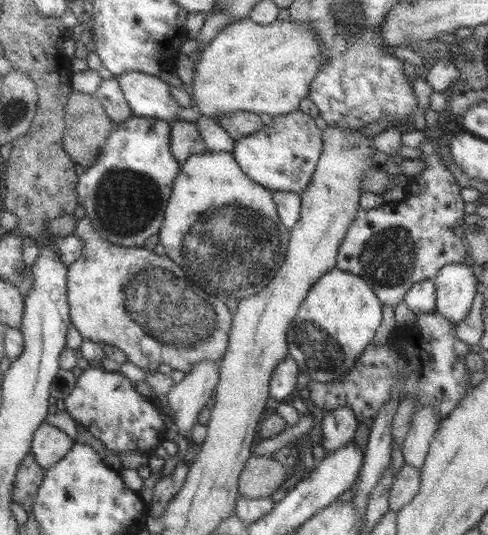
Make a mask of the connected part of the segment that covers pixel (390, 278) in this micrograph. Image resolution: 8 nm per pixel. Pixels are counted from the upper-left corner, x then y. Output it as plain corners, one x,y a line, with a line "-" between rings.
431,132
428,138
422,140
417,149
420,151
419,159
424,162
424,170
416,177
408,177
407,187
405,189
404,198
390,205
382,203
379,207
372,210
356,211
354,221
348,225
346,234
341,240
338,247
335,268
348,272
354,276
366,280
370,288
374,291
376,298
381,304
394,307
398,302
402,302
404,293
410,289
410,285
418,281
434,280
442,266
448,264
463,264
467,256
467,245
462,243
461,237
455,236
453,228
462,224
462,219
465,215
463,206
465,203
460,196
461,187
455,182
452,177
452,172
446,168
441,162
439,156
439,148
437,148
436,140
446,141
446,136
443,132

